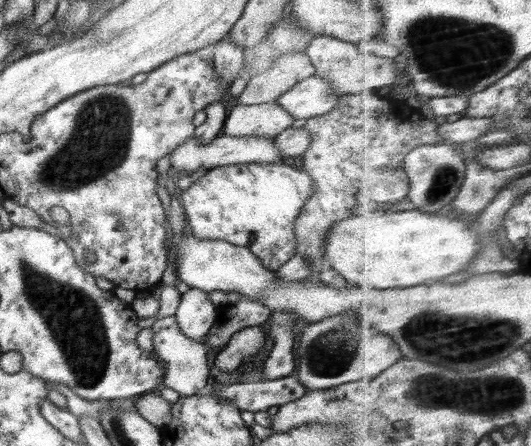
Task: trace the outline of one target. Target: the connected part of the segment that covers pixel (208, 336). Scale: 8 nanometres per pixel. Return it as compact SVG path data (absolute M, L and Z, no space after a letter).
M240 297L236 304L218 311L216 322L202 338L210 348L224 348L229 338L246 327L261 325L271 318L271 310L262 306L262 302L248 297Z

